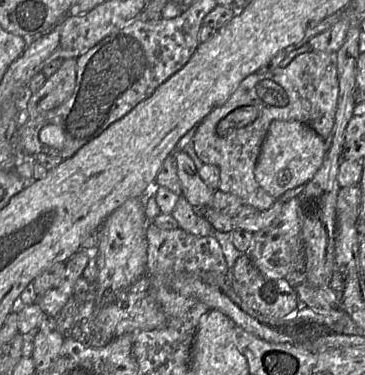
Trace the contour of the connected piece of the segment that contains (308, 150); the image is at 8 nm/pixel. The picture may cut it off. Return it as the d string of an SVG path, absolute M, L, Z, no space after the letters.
M273 121L261 147L254 175L259 185L273 198L309 182L323 164L327 152L325 139L301 122Z

